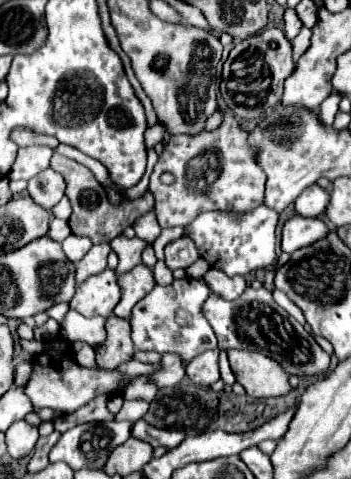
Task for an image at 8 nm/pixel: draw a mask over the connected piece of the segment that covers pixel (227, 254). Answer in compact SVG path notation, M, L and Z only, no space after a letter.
M258 206L250 212L202 212L184 230L196 244L200 256L208 260L210 268L222 270L226 276L248 276L252 270L270 268L276 262L276 224L278 214L272 208Z

